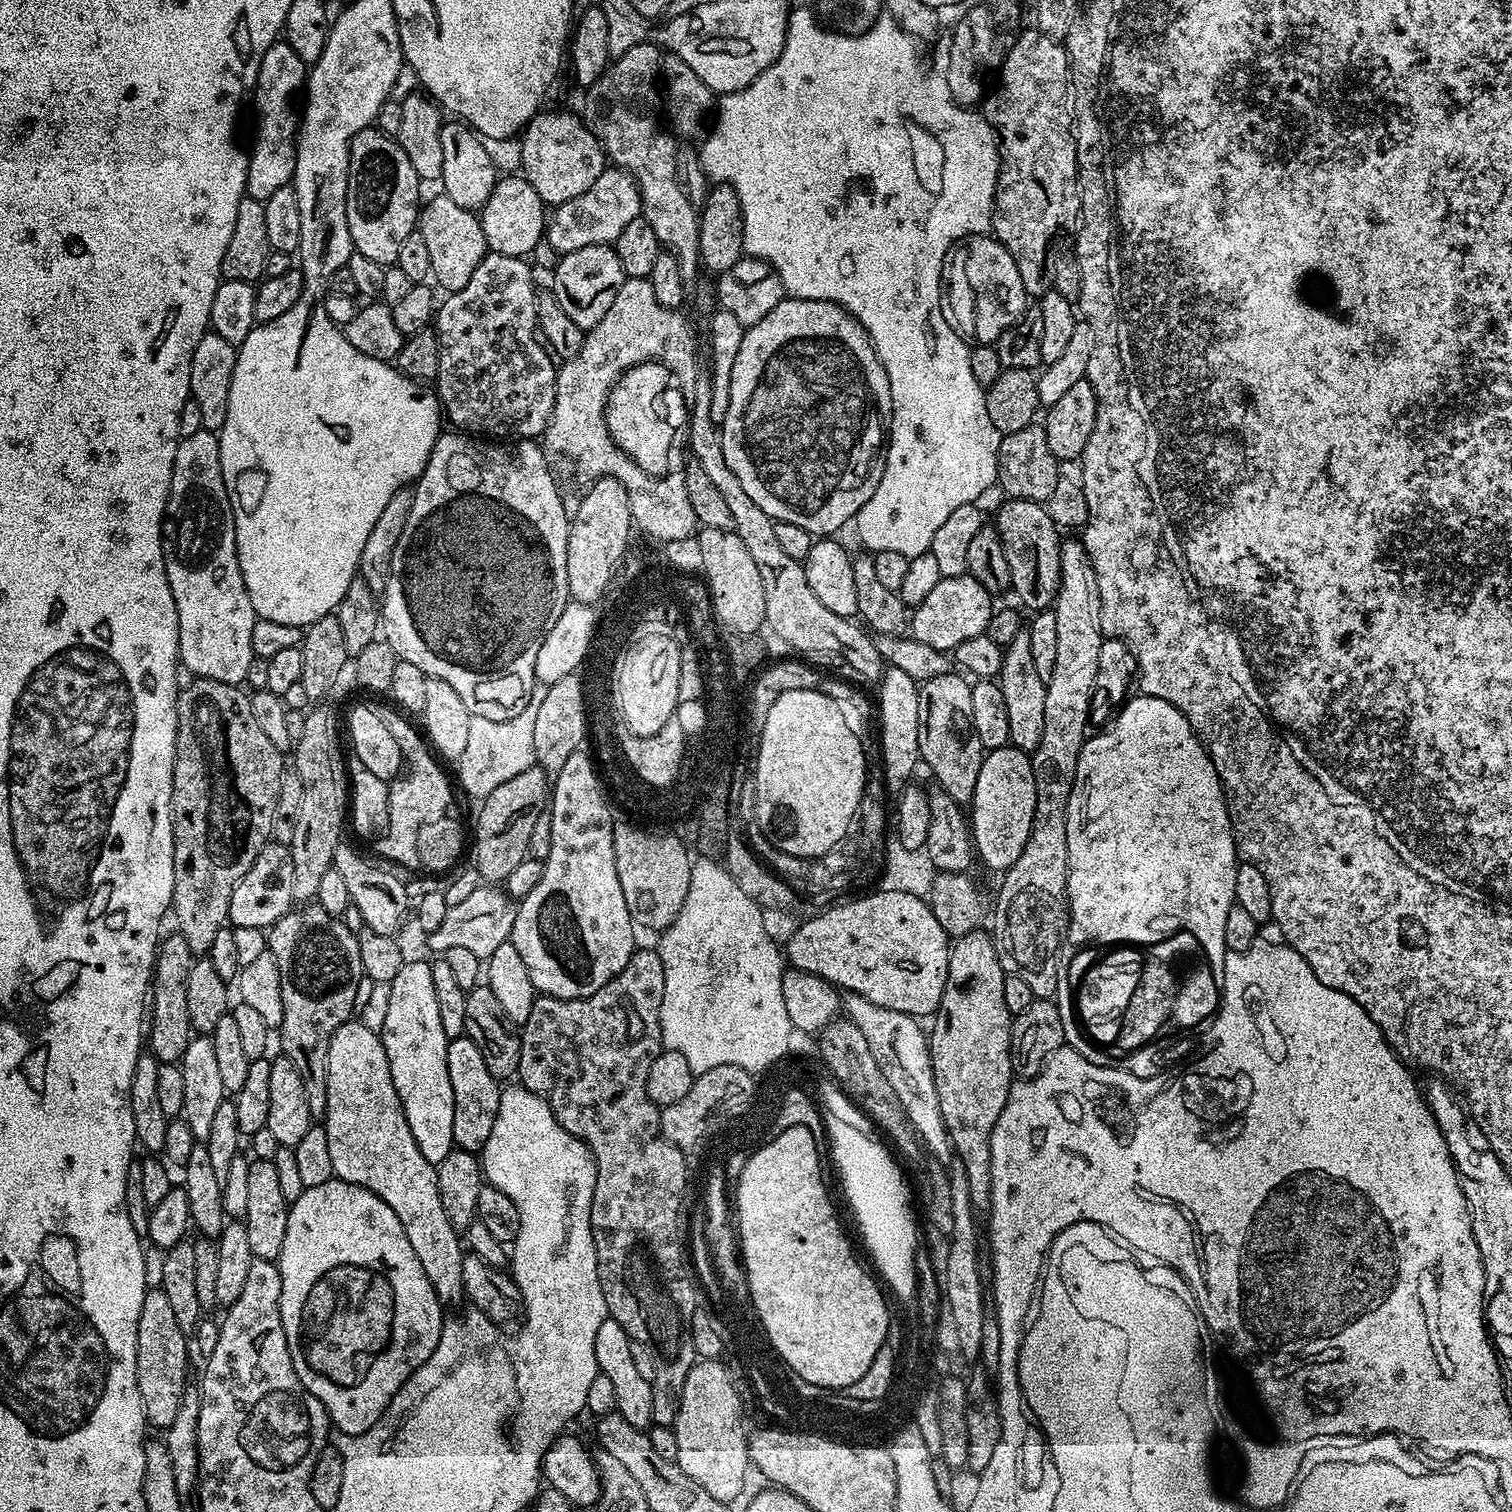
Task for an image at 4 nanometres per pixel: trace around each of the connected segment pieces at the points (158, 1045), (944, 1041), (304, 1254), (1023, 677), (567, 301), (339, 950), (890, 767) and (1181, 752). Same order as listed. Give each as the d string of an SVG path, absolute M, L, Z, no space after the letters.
M179 934L165 935L156 950L156 967L150 985L150 1023L146 1028L146 1048L160 1064L179 1065L186 1054L186 1046L193 1040L192 1023L186 1007L186 978L193 962L186 938Z
M977 930L955 937L948 950L946 990L934 1013L932 1032L930 1028L928 1036L942 1118L955 1159L960 1160L966 1170L970 1198L976 1210L987 1209L992 1198L990 1134L1014 1083L1010 1055L1014 1017L1010 1010L1006 1010L1006 993L1002 991L1005 975L987 931Z
M333 1178L330 1182L322 1182L322 1186L305 1188L297 1200L291 1201L288 1209L286 1242L282 1242L282 1254L278 1263L282 1278L280 1317L282 1318L282 1330L286 1330L286 1346L294 1362L294 1374L298 1374L302 1386L306 1386L306 1390L310 1390L310 1394L314 1394L314 1398L322 1402L331 1427L337 1433L357 1436L370 1430L382 1418L382 1414L388 1408L388 1403L408 1381L410 1374L414 1374L414 1370L418 1370L418 1366L422 1366L426 1358L434 1354L434 1346L438 1346L440 1331L444 1329L446 1319L445 1309L422 1270L422 1262L418 1262L418 1254L414 1254L406 1238L406 1230L402 1230L402 1222L398 1222L398 1214L394 1214L394 1210L390 1210L390 1206L386 1206L386 1202L378 1198L378 1194L345 1180Z
M1022 630L1014 634L1014 640L1004 648L1004 657L998 683L1006 697L1006 711L1010 717L1010 738L1008 744L1026 753L1033 753L1042 742L1042 726L1046 726L1046 677L1038 674L1034 658L1030 654L1030 634Z
M591 244L582 246L582 250L563 253L557 259L551 276L551 295L556 297L558 306L566 310L566 315L574 321L574 326L585 330L602 322L602 317L606 315L606 310L610 310L610 305L618 290L622 290L626 279L622 262L618 262L618 254L612 244Z
M308 902L293 907L266 932L266 951L274 954L278 978L282 982L279 1051L298 1066L302 1086L306 1086L306 1103L316 1118L328 1111L330 1038L334 1038L338 1026L353 1019L362 992L360 980L365 979L362 954L358 954L358 935L344 922L341 917L329 914L321 904Z
M885 667L884 675L878 681L880 687L880 732L878 741L883 764L882 779L889 793L899 794L913 783L916 767L921 767L918 746L918 694L920 684L905 671Z
M1143 694L1134 696L1115 713L1112 728L1105 727L1100 730L1105 732L1097 736L1089 735L1085 739L1078 758L1078 770L1074 774L1074 786L1070 790L1066 810L1068 929L1077 945L1084 940L1152 940L1154 937L1164 937L1164 932L1172 932L1172 928L1190 928L1198 937L1200 948L1210 955L1216 966L1213 976L1220 978L1224 974L1224 956L1229 951L1226 946L1226 914L1230 914L1232 905L1236 903L1234 878L1238 863L1224 786L1214 770L1214 762L1208 757L1208 751L1201 746L1190 722L1186 722L1180 711L1162 698Z

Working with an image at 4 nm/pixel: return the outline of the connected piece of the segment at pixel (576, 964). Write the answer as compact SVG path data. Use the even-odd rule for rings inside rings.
M575 752L570 754L570 758L566 758L562 770L558 770L554 774L554 779L550 784L550 811L552 813L550 854L544 859L544 869L542 878L538 878L538 886L534 886L534 890L530 890L530 894L526 894L519 901L510 937L514 950L518 950L522 962L526 962L526 970L530 970L530 982L534 982L537 993L563 1000L586 998L590 994L602 990L602 986L606 986L606 982L613 980L624 969L626 962L630 962L632 953L638 947L636 936L632 933L634 931L632 915L630 910L626 910L626 898L622 898L622 882L618 882L618 868L612 868L612 839L610 839L610 830L608 829L608 812L604 812L604 800L600 796L600 792L596 792L596 776L592 773L593 765L594 762L590 758Z

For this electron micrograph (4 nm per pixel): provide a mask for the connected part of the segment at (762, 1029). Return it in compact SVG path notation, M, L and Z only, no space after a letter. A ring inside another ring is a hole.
M696 858L693 859L692 865L696 868L692 871L692 880L690 882L690 890L686 890L686 902L682 902L682 908L674 922L669 928L659 933L658 951L662 958L662 966L664 967L664 989L662 990L662 1006L660 1007L660 1025L662 1026L662 1044L669 1052L677 1052L682 1054L682 1058L686 1058L686 1062L690 1067L697 1069L705 1069L716 1063L738 1063L746 1068L751 1066L763 1066L768 1061L775 1059L780 1052L789 1053L790 1042L794 1037L794 1029L790 1022L790 1017L786 1014L786 1006L782 999L782 978L786 971L786 960L782 955L782 948L772 941L772 936L768 933L768 928L764 925L765 911L756 904L756 900L750 898L749 894L741 889L738 882L735 881L727 867L718 860L708 860ZM744 1004L750 1004L750 1020L764 1020L766 1026L760 1026L756 1022L750 1022L750 1026L744 1026Z

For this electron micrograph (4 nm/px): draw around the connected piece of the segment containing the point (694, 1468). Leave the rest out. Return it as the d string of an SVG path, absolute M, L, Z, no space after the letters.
M719 1359L693 1364L680 1399L674 1431L678 1438L675 1463L714 1498L736 1502L750 1473L748 1436L740 1421L740 1392Z

